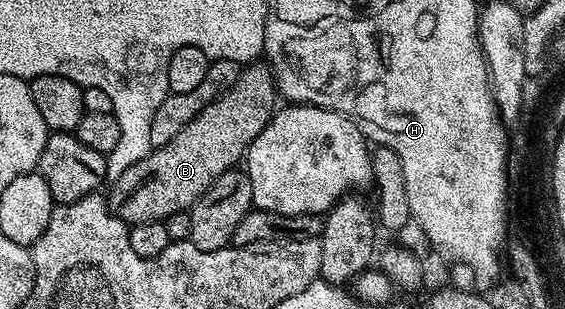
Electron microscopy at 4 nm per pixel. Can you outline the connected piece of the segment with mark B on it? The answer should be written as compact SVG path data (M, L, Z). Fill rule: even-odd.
M251 64L240 73L237 84L231 90L225 91L219 98L214 98L169 144L156 146L151 153L146 154L133 168L125 168L121 176L117 176L110 183L111 191L106 191L107 206L111 213L117 215L128 227L150 222L166 222L173 214L190 211L194 202L227 170L234 170L244 161L247 149L253 140L269 124L269 120L277 113L277 91L275 89L275 75L271 67L266 64Z

